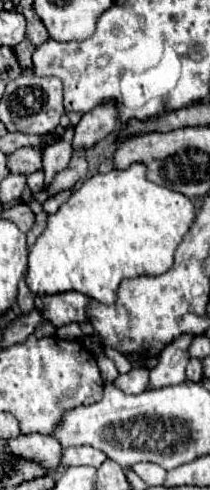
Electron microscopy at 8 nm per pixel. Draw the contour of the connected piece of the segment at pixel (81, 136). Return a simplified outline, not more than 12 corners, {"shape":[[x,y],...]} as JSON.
{"shape":[[102,104],[74,128],[72,150],[88,150],[118,126],[118,112]]}

